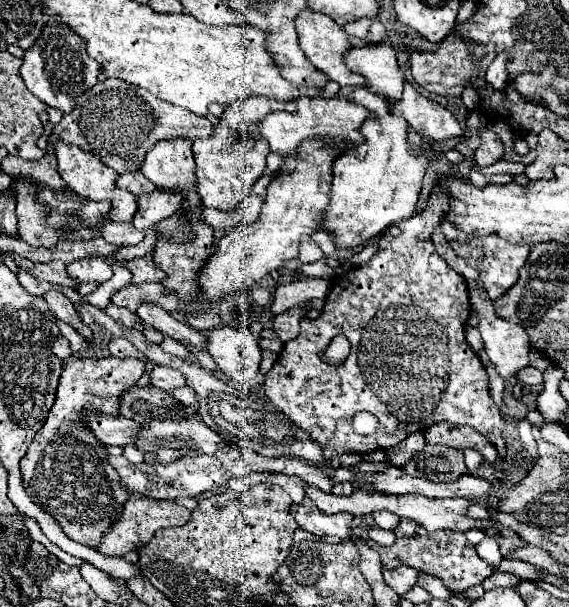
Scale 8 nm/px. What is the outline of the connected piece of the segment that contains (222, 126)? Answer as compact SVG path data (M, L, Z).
M245 98L231 102L225 106L215 134L207 140L193 142L193 158L197 164L197 192L203 206L229 212L249 196L251 186L265 172L265 158L271 150L267 150L267 142L251 142L251 138L247 138L243 130L247 130L251 122L259 122L259 118L263 118L271 110L295 110L295 102L275 102L267 98Z

